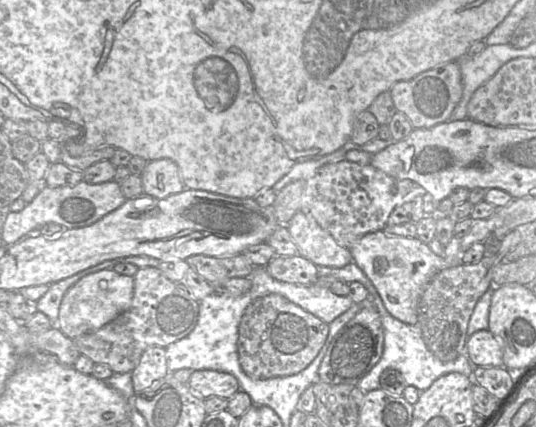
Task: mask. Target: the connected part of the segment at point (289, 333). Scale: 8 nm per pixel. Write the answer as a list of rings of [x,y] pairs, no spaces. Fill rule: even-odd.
[[[279,294],[255,299],[245,309],[238,328],[238,357],[242,370],[252,379],[289,376],[304,370],[318,355],[329,333],[329,324]]]

